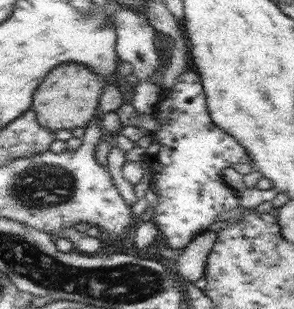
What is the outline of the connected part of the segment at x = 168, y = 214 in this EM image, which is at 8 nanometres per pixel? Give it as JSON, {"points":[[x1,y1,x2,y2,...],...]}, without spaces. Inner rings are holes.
{"points":[[187,67,176,79,176,83,162,92,161,100,156,104,153,113,160,127,151,133,152,143,145,149,143,160,151,169,150,188,154,188,158,204,154,210,150,210,149,217,156,222,167,246,183,249,196,236,207,232,218,215,239,206,239,193,225,183,222,171,236,163,251,165,253,161,244,146,236,141,232,134,226,133,212,121,203,83,195,68]]}

